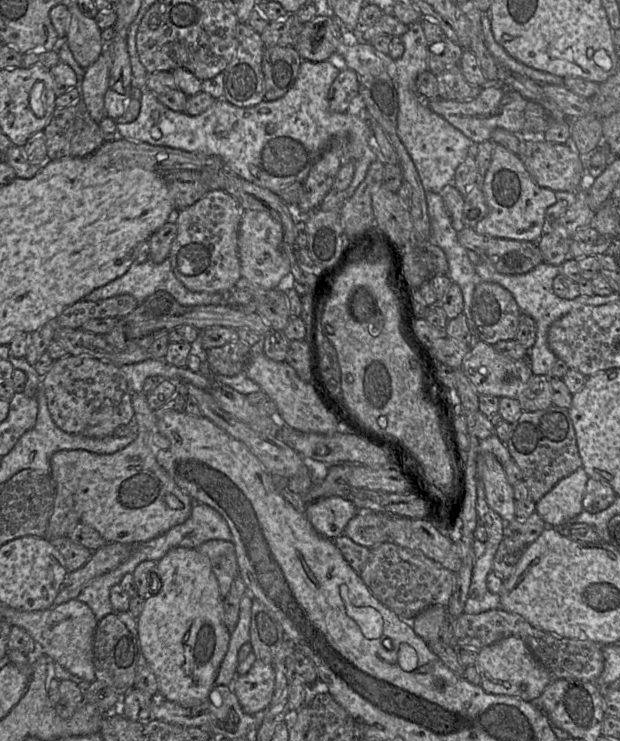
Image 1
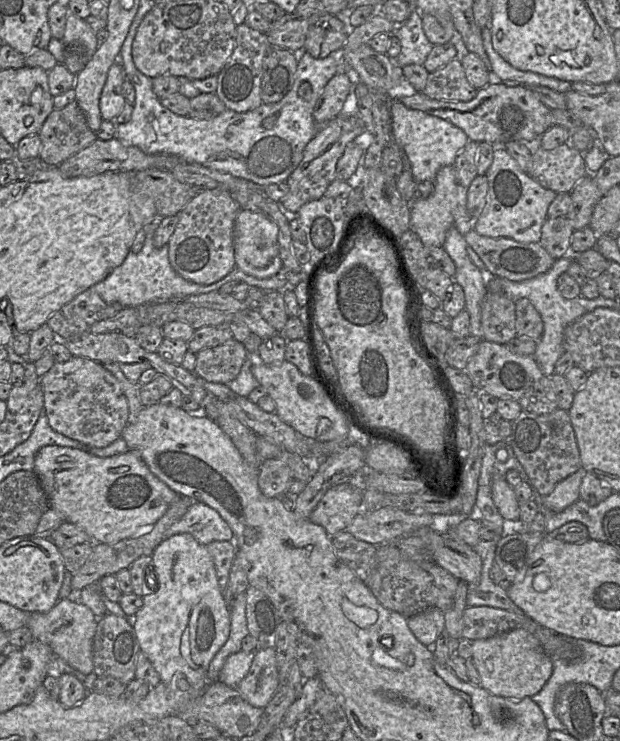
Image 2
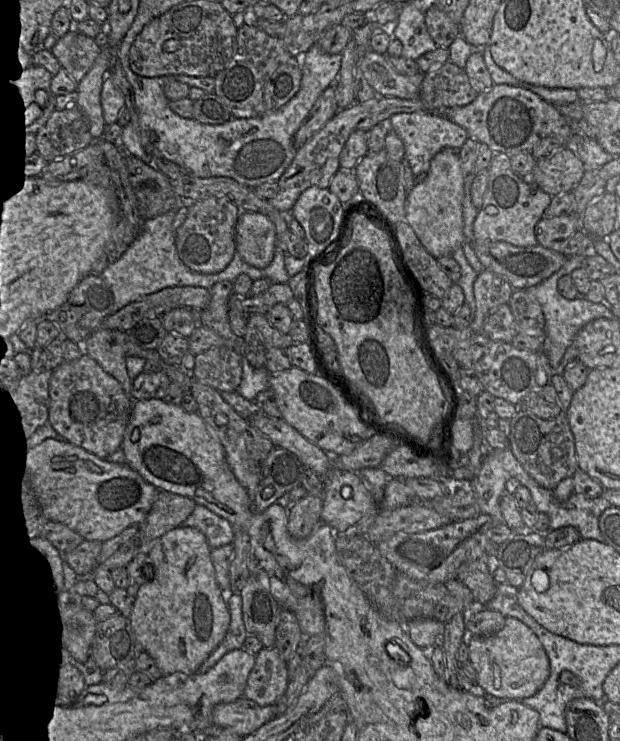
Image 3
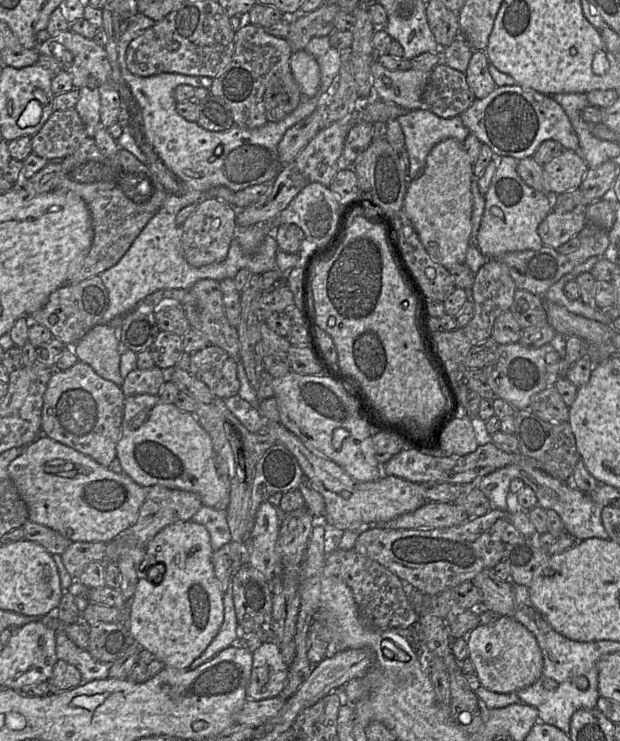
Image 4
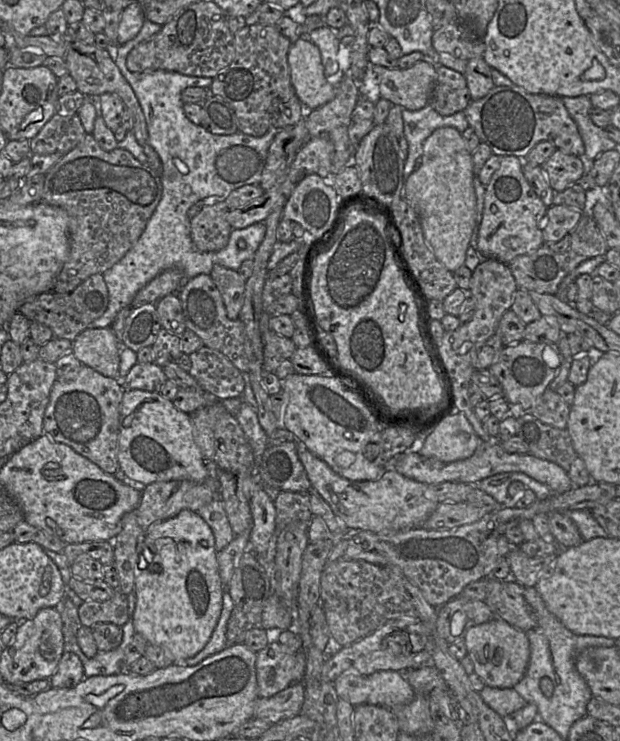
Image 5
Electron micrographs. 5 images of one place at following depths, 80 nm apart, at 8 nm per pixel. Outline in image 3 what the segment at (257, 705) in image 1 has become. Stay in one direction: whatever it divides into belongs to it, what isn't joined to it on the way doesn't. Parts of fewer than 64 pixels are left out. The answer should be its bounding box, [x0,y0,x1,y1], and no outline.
[243,648,287,706]

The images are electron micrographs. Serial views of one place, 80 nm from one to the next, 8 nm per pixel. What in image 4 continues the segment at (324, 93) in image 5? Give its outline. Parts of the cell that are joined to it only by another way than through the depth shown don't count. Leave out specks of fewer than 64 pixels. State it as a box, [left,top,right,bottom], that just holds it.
[289,50,320,97]

